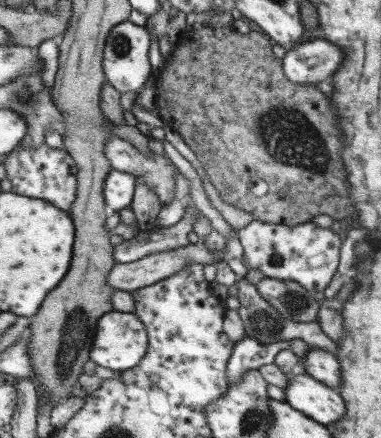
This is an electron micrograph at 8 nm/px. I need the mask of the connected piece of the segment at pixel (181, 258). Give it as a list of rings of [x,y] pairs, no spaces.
[[[195,246],[177,247],[173,250],[154,253],[131,263],[119,263],[108,275],[108,285],[113,289],[135,291],[156,283],[181,271],[191,262],[215,265],[223,259],[223,251],[212,253],[206,246],[197,250]]]

